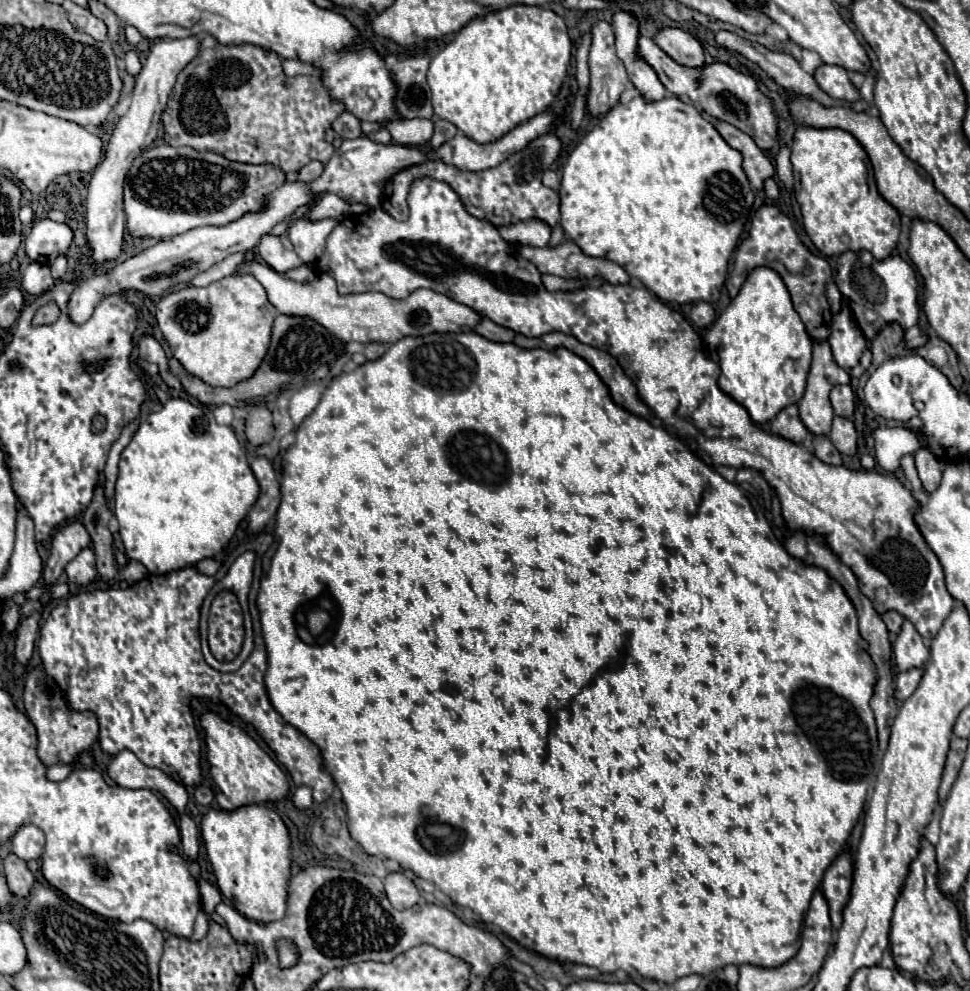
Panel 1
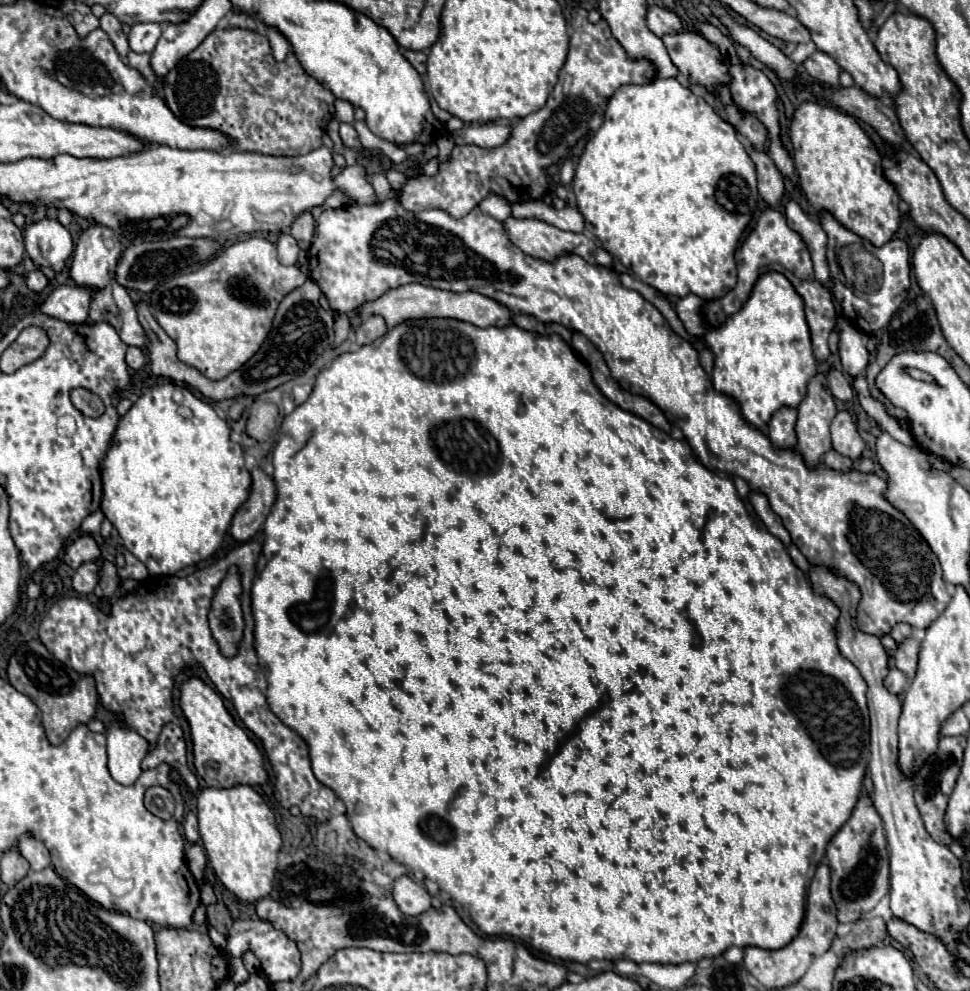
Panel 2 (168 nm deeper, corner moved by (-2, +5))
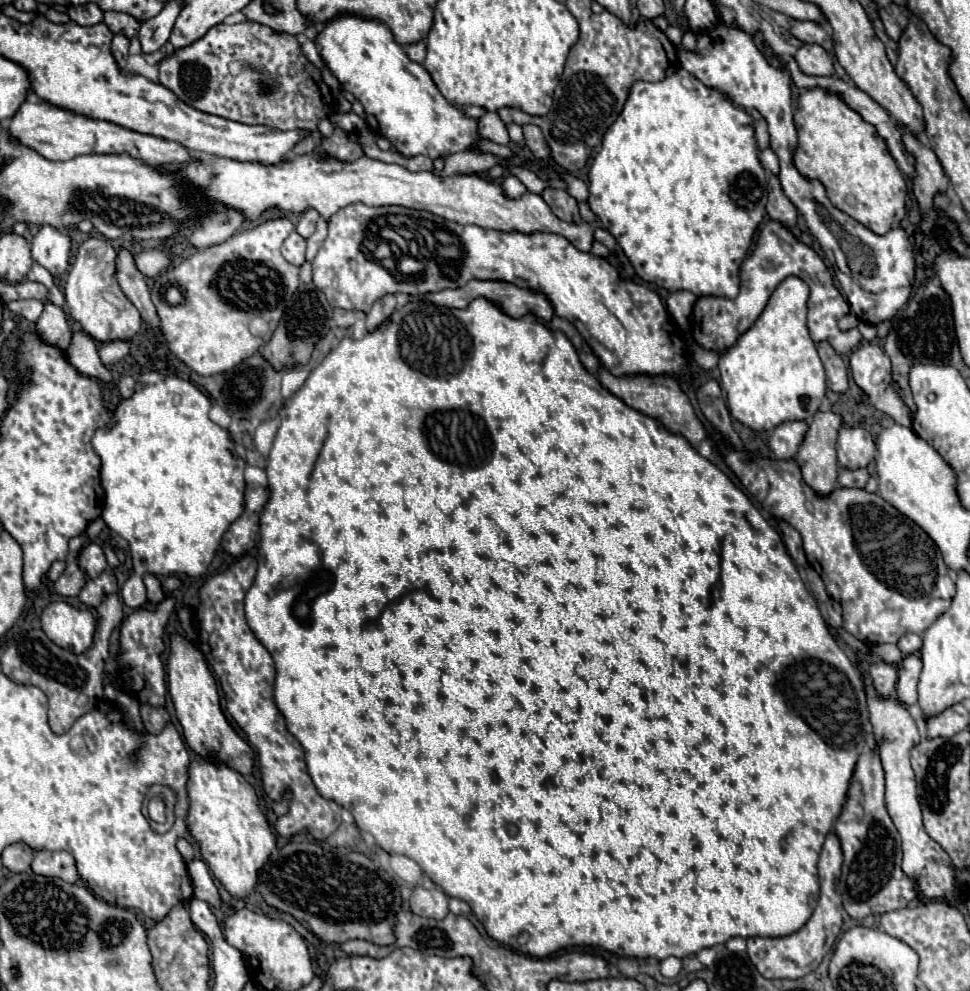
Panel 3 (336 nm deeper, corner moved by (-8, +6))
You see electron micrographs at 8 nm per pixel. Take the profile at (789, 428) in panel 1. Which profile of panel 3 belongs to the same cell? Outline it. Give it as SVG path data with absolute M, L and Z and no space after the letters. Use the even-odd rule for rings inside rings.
M803 420L779 424L769 436L769 448L775 454L775 458L781 460L793 458L797 454L797 448L801 446L805 432L807 432L807 422Z

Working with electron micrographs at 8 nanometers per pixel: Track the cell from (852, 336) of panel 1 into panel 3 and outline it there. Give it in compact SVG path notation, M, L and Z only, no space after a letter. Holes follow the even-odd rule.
M863 344L857 350L851 352L849 358L849 366L851 366L851 374L853 380L857 382L859 388L863 388L863 392L869 394L869 400L875 408L879 408L881 412L889 414L897 424L911 428L911 412L909 408L903 404L903 400L895 394L895 390L891 388L891 362L885 356L885 352L877 346L877 344Z

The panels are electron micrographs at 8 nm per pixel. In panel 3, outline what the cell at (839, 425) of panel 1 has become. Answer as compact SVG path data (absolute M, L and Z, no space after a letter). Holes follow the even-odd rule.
M843 426L837 438L837 458L845 468L865 468L875 456L875 442L863 428Z

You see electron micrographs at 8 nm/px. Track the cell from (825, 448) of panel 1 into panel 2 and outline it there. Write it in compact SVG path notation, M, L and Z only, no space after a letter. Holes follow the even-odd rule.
M833 449L823 457L823 463L825 463L825 467L835 469L835 471L841 471L841 473L847 473L847 471L853 469L853 461L849 457L843 457L843 455L835 453Z

